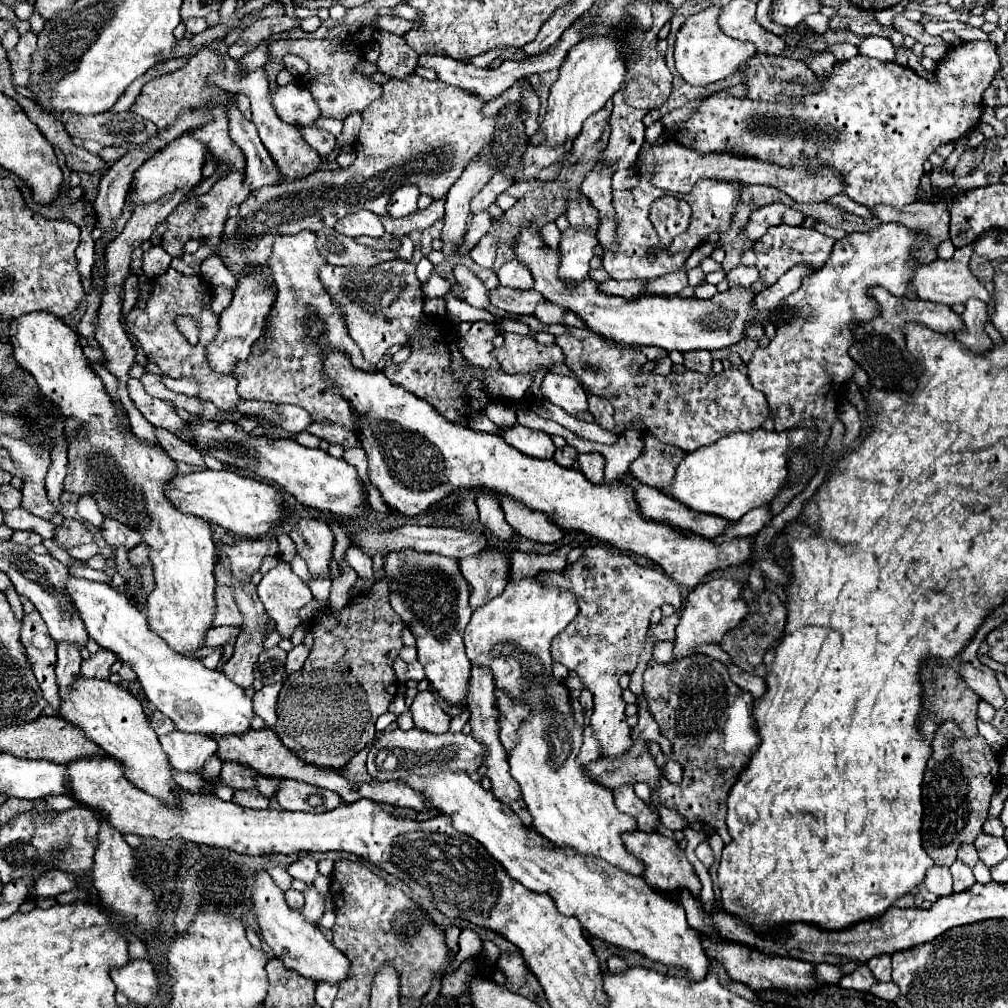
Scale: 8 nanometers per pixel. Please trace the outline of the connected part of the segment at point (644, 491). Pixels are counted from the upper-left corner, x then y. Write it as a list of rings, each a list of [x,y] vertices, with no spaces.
[[[627,474],[625,486],[629,486],[635,492],[635,500],[639,504],[639,512],[643,512],[643,518],[669,524],[673,528],[681,528],[681,532],[691,532],[691,534],[695,532],[701,538],[715,538],[723,534],[725,526],[729,524],[725,518],[689,510],[685,504],[677,502],[675,498],[669,498],[667,494],[641,484],[631,474]]]

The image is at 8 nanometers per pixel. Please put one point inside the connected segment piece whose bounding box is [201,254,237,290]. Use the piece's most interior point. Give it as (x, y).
(213, 270)

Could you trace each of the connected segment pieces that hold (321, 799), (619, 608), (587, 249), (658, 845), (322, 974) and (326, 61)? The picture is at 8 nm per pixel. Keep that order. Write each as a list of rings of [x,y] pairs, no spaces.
[[[281,780],[275,798],[283,810],[301,812],[327,812],[341,804],[341,798],[335,792],[297,780]]]
[[[595,544],[587,548],[575,564],[567,564],[563,572],[541,572],[537,580],[547,588],[557,586],[577,596],[579,614],[563,634],[551,642],[551,656],[565,668],[575,670],[583,686],[593,692],[595,710],[591,714],[591,726],[601,742],[603,756],[621,756],[629,750],[633,740],[629,738],[631,728],[625,722],[619,678],[631,674],[639,664],[651,612],[663,604],[673,604],[677,610],[681,608],[679,586],[661,570],[643,568],[609,544]]]
[[[567,228],[561,236],[559,252],[559,278],[569,284],[581,284],[589,272],[589,260],[593,248],[597,246],[597,236],[589,230]]]
[[[633,830],[623,834],[623,844],[627,848],[629,854],[633,854],[639,862],[643,862],[645,870],[643,870],[643,880],[653,888],[653,890],[661,890],[661,892],[675,892],[677,888],[687,888],[693,896],[699,894],[701,890],[701,882],[691,866],[691,862],[685,858],[685,852],[677,846],[677,842],[673,838],[667,838],[659,832],[641,832],[641,830]]]
[[[257,872],[253,880],[253,890],[251,890],[251,900],[253,900],[253,912],[257,918],[257,924],[261,928],[261,938],[271,946],[275,956],[291,970],[315,978],[317,982],[327,980],[331,984],[339,984],[341,980],[347,978],[349,970],[349,960],[345,954],[341,954],[325,936],[323,932],[311,924],[305,922],[305,916],[293,908],[287,906],[285,894],[281,888],[273,882],[273,878],[267,872]]]
[[[353,34],[345,40],[313,40],[313,38],[301,38],[301,40],[277,40],[271,44],[269,60],[281,60],[287,52],[301,56],[309,64],[309,72],[303,76],[305,86],[313,94],[313,100],[317,102],[321,116],[345,120],[349,112],[357,110],[363,112],[373,100],[381,96],[381,84],[375,84],[369,80],[369,76],[355,72],[355,64],[363,60],[363,40],[359,34]]]

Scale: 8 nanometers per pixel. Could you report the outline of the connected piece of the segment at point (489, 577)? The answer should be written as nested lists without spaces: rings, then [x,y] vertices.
[[[479,552],[469,558],[459,560],[459,570],[471,584],[469,606],[483,606],[489,598],[495,598],[507,586],[509,564],[499,552]]]

